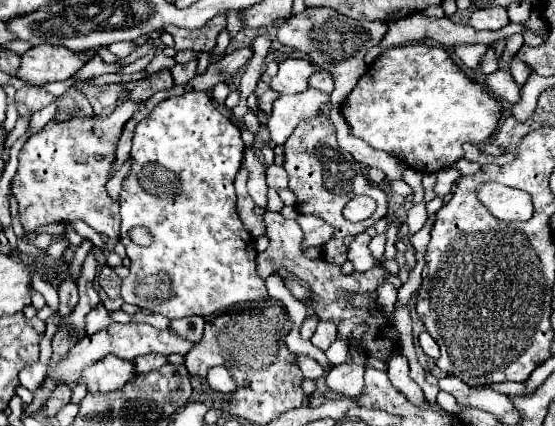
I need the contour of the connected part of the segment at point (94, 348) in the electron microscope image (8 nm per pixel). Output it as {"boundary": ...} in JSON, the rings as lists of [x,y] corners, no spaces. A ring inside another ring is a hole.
{"boundary":[[[111,324],[111,326],[107,326],[107,330],[101,330],[101,332],[93,334],[93,336],[81,338],[81,340],[59,360],[57,368],[51,372],[51,378],[57,382],[57,386],[59,386],[59,384],[75,384],[75,382],[81,378],[81,372],[83,372],[87,366],[99,362],[99,360],[101,360],[103,356],[107,356],[107,354],[115,354],[115,356],[119,356],[119,358],[133,360],[133,358],[137,358],[137,356],[141,356],[141,354],[151,354],[151,352],[165,354],[165,356],[169,356],[169,354],[187,354],[191,348],[193,348],[193,344],[191,344],[189,340],[179,338],[177,334],[173,334],[173,332],[169,332],[169,330],[159,332],[159,330],[155,330],[153,326],[149,326],[149,324]]]}

